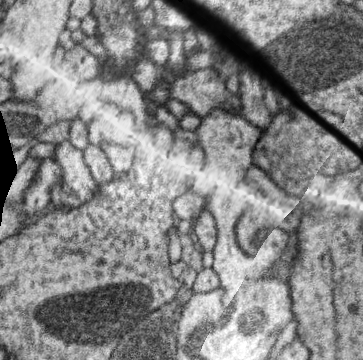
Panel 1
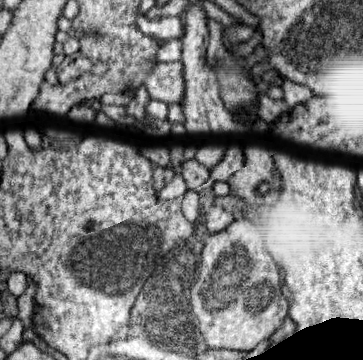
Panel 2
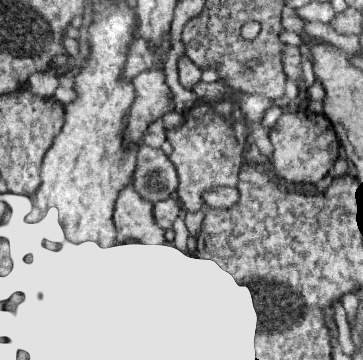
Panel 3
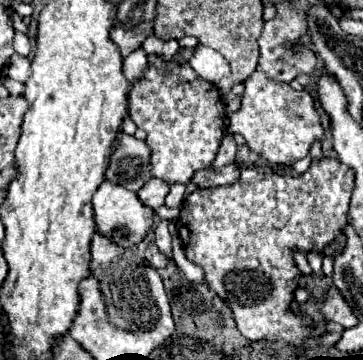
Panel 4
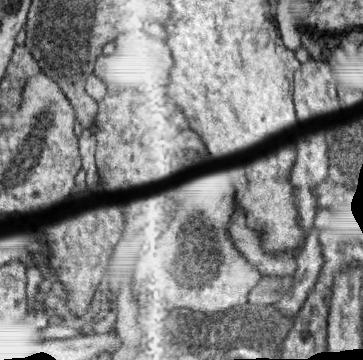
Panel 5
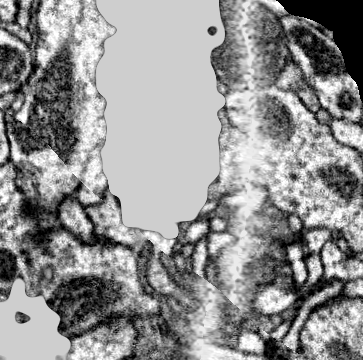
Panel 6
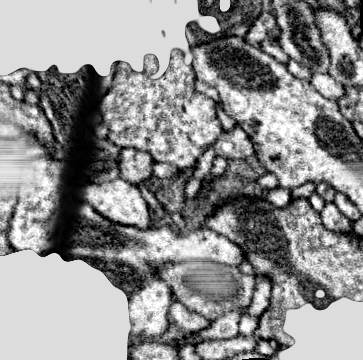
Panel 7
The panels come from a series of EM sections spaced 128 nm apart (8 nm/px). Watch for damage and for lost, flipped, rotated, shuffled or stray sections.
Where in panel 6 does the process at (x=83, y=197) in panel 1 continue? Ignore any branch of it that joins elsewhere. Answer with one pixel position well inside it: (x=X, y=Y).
(x=309, y=173)

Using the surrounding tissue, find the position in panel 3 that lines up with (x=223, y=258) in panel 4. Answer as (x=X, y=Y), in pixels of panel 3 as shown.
(x=239, y=276)

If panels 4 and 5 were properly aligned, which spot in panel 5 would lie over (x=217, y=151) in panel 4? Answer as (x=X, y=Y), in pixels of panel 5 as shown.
(x=104, y=180)

